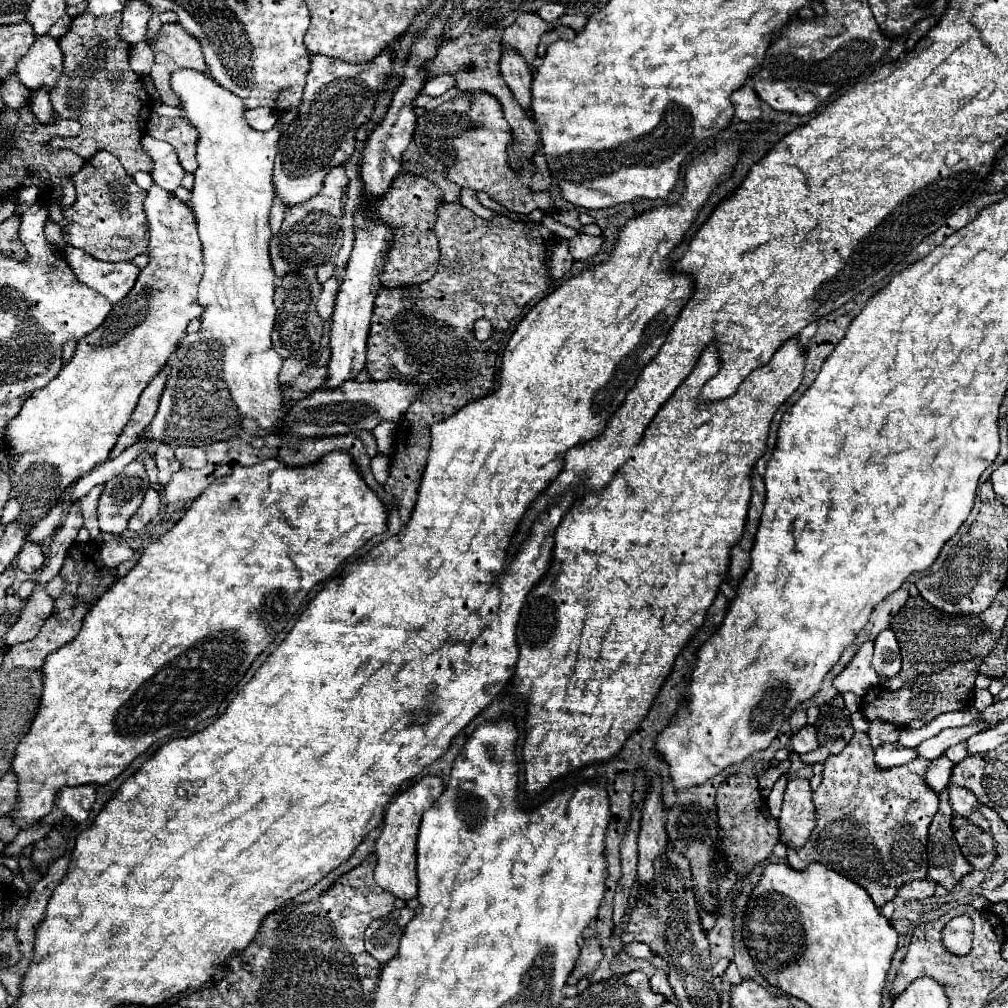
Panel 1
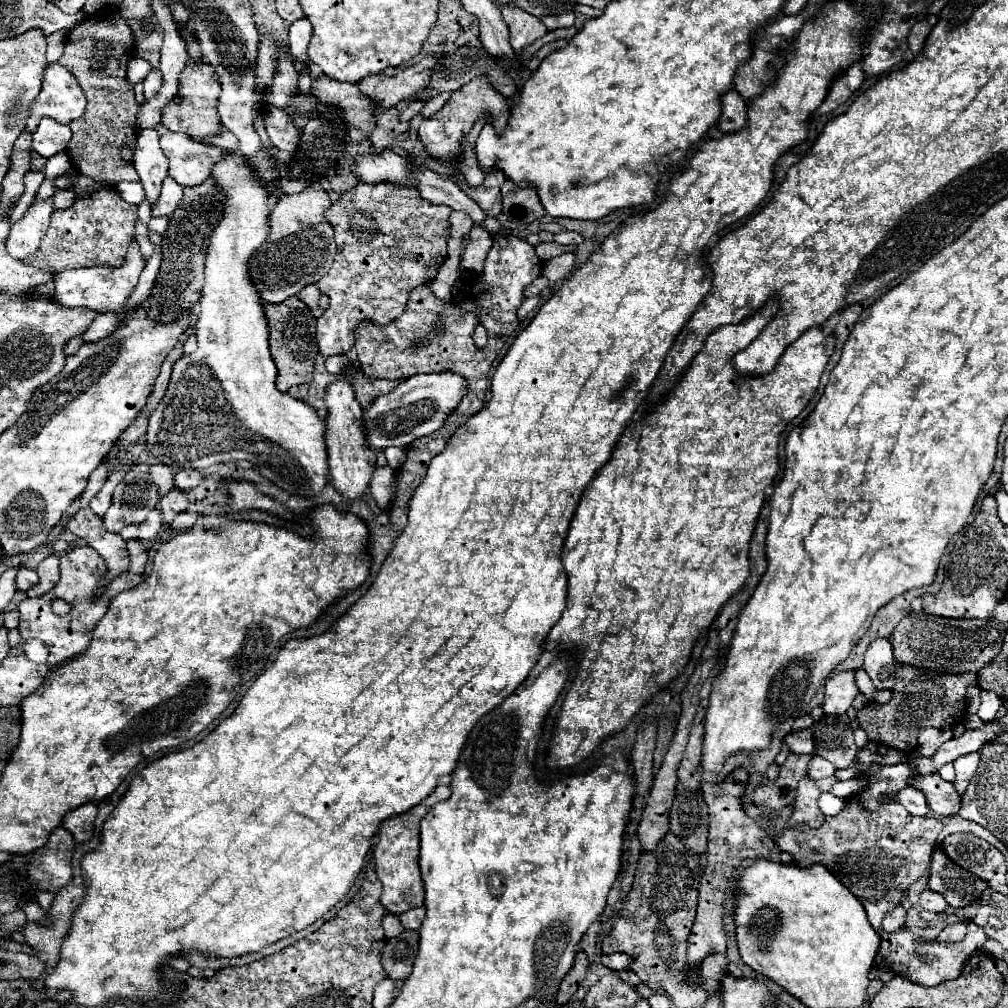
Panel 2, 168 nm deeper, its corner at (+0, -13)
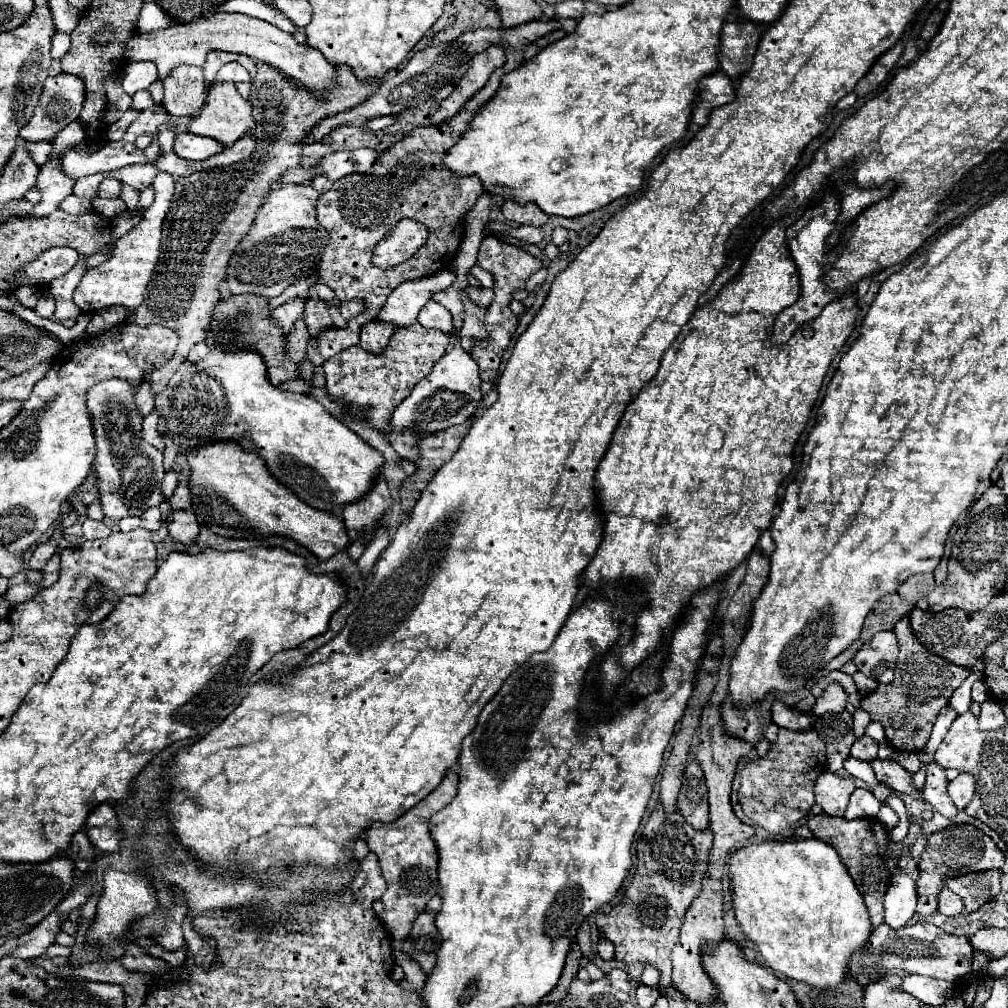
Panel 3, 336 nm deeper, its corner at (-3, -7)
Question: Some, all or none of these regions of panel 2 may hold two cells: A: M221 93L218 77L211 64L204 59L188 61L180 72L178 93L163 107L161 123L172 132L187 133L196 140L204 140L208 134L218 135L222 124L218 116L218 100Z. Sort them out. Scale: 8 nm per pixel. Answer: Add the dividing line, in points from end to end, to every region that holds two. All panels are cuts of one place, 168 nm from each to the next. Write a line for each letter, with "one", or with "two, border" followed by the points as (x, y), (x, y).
A: one

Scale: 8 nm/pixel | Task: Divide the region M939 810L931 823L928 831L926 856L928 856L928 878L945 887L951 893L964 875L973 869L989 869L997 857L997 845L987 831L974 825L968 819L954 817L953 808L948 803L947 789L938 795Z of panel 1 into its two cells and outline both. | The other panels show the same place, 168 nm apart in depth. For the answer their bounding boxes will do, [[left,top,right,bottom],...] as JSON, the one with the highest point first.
[[926,789,973,893],[951,817,997,870]]

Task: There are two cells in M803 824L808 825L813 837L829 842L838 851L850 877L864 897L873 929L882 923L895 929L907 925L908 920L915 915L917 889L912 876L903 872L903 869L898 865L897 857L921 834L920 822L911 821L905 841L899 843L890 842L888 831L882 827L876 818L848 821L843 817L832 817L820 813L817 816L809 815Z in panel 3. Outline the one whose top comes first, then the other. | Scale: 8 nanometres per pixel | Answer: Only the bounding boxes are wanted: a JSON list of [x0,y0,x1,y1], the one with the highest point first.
[[803,813,921,929],[883,865,917,929]]

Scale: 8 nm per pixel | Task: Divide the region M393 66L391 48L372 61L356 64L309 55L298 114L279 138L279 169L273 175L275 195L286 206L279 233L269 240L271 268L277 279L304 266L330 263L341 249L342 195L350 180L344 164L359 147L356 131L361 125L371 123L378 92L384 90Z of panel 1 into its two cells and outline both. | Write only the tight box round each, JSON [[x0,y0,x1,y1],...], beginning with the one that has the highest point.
[[273,48,394,205],[269,164,350,279]]

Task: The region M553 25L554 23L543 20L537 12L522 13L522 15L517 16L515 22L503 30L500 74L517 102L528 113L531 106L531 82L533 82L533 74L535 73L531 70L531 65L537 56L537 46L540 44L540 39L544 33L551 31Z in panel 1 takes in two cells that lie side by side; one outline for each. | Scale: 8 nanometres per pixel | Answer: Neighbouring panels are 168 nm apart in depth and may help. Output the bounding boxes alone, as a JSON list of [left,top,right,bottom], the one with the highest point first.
[[501,12,554,66],[500,44,533,112]]

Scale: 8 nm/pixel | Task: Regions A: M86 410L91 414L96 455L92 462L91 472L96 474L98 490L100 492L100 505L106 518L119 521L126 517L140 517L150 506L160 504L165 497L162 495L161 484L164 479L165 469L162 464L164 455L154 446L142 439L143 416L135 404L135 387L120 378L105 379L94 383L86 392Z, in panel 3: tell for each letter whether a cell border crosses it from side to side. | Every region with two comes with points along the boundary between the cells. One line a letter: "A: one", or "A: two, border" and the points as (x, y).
A: one

